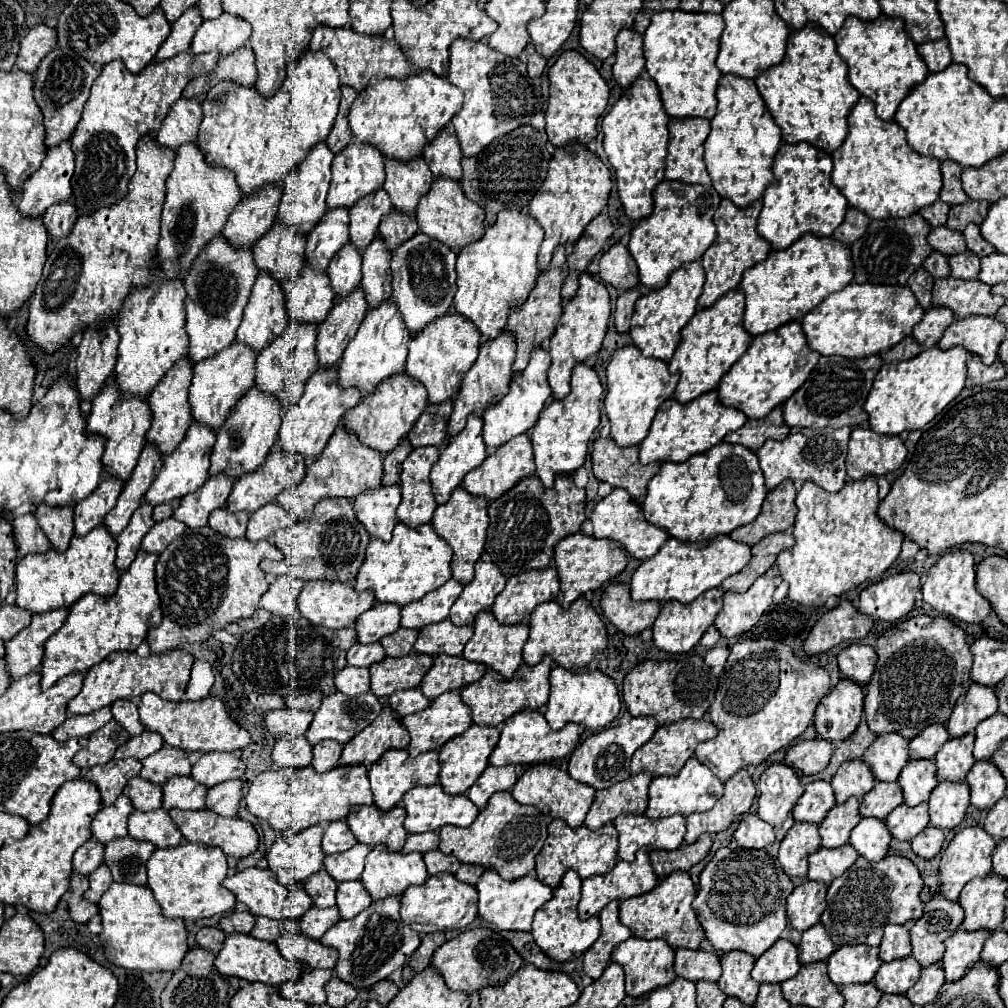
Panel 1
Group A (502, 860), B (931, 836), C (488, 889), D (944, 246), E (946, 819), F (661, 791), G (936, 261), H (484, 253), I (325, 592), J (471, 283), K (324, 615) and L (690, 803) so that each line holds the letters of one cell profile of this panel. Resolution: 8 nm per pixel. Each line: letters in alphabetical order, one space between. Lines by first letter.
A
B
C
D
E
F L
G
H J
I K

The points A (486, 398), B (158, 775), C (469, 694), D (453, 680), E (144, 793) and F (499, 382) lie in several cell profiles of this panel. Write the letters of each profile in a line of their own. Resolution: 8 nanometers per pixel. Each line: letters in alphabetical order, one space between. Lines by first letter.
A F
B
C
D
E

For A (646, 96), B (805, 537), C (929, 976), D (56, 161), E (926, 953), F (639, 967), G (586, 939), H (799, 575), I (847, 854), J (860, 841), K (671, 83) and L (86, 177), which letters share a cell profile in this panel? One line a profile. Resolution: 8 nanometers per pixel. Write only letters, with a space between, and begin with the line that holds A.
A
B H
C
D
E
F
G
I
J
K
L

